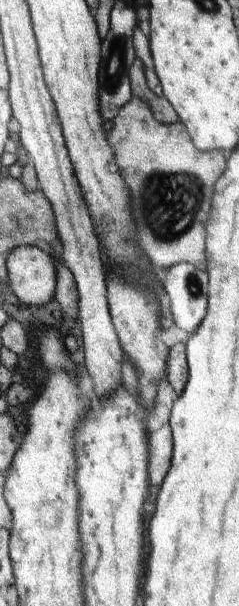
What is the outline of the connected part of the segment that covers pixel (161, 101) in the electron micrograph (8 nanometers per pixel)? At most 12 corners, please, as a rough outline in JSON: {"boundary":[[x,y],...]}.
{"boundary":[[139,57],[129,67],[131,95],[139,97],[153,119],[179,123],[165,97],[155,97],[145,83]]}

